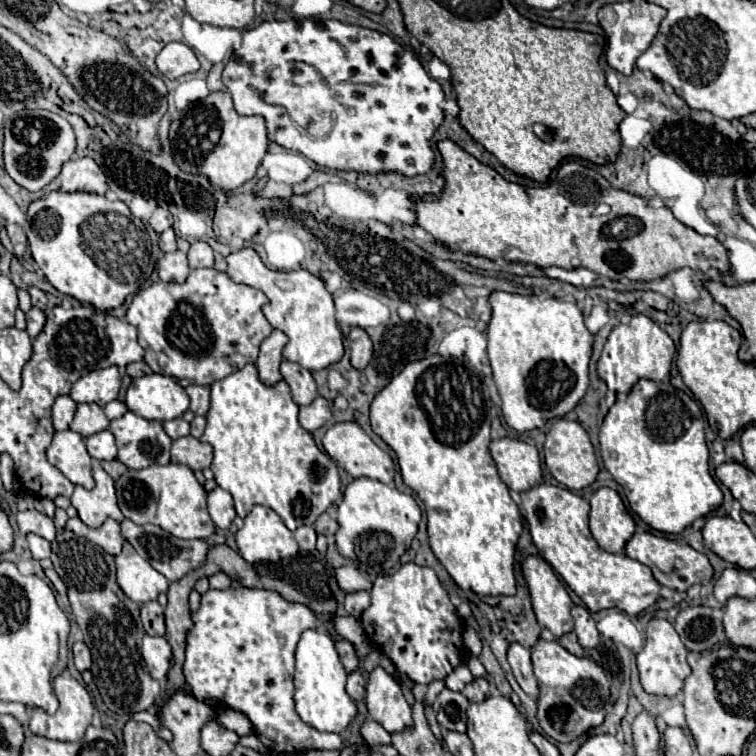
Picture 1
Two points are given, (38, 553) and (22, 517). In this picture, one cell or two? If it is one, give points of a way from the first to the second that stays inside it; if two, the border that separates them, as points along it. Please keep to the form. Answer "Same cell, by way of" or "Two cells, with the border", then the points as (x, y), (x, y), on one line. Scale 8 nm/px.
Two cells, with the border (26, 535), (32, 533), (37, 534), (37, 536), (45, 538), (45, 540), (48, 540), (51, 544)

